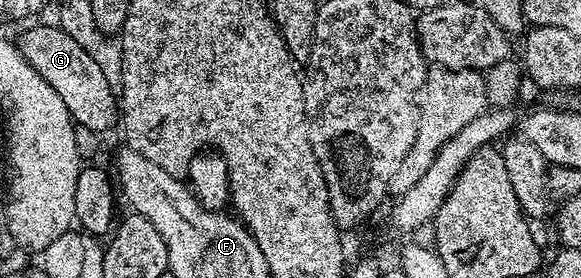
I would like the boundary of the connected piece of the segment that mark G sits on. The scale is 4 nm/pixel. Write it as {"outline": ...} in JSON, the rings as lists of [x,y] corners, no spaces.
{"outline":[[[36,26],[18,40],[20,53],[32,68],[62,98],[73,121],[92,132],[104,134],[119,119],[119,103],[110,90],[102,69],[92,56],[59,26]]]}

